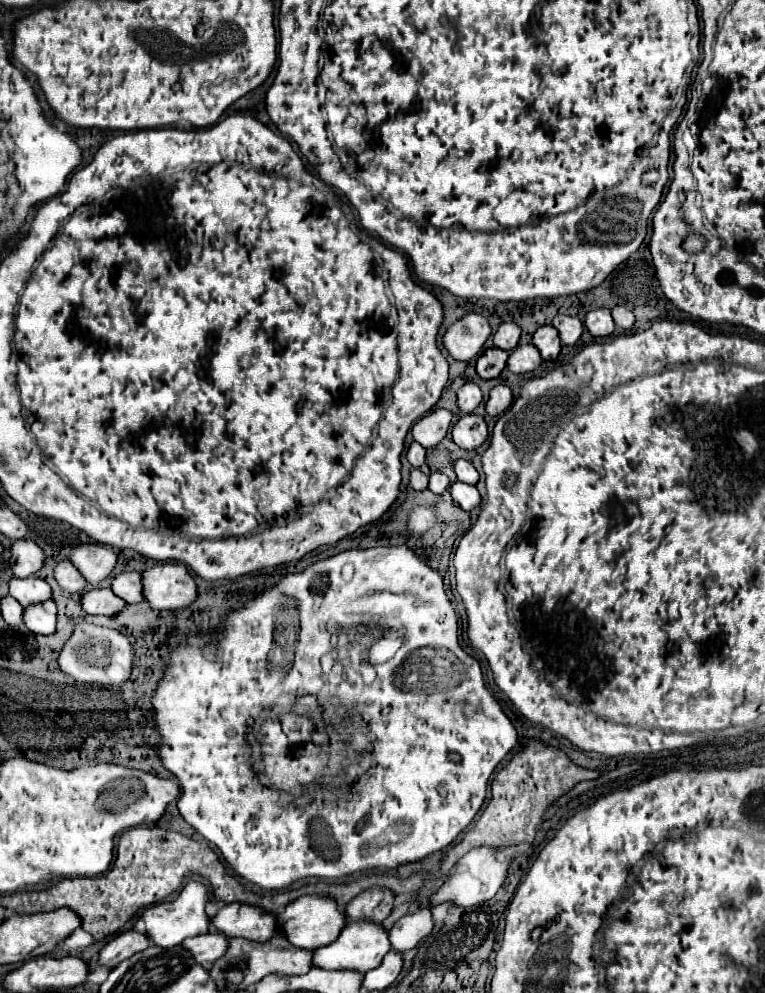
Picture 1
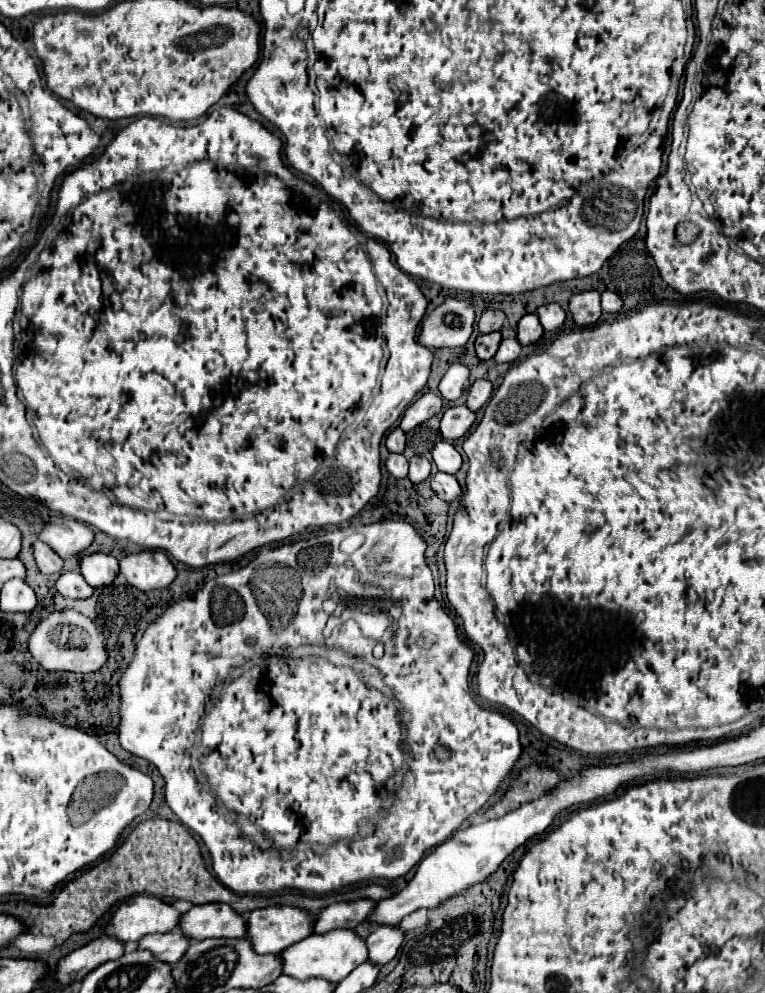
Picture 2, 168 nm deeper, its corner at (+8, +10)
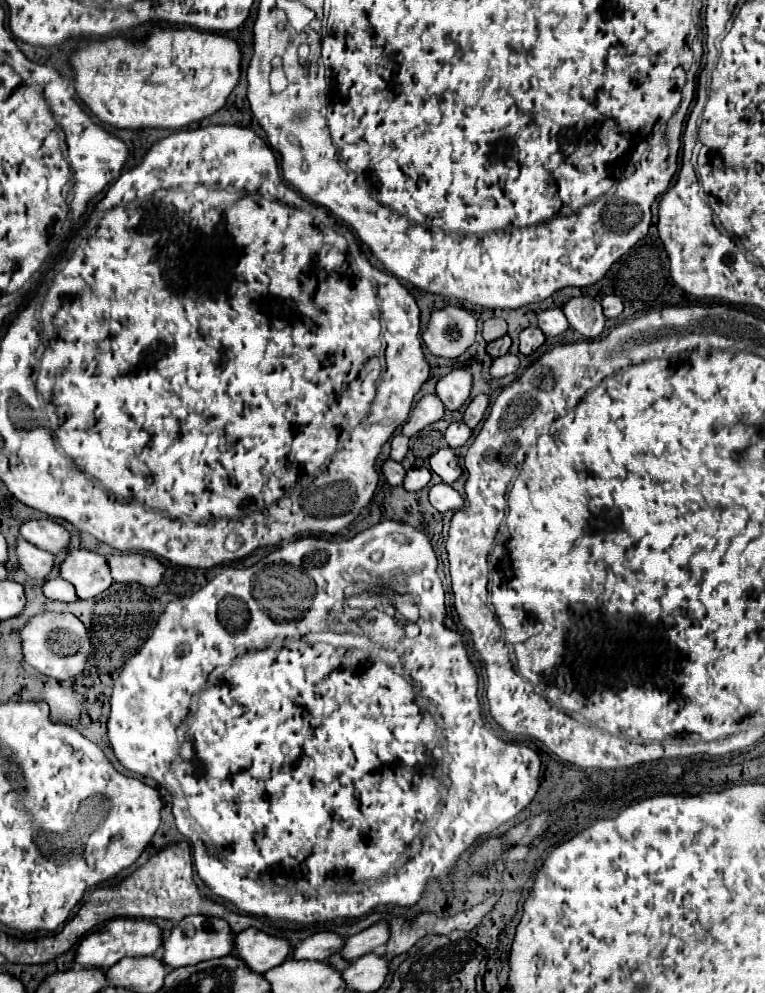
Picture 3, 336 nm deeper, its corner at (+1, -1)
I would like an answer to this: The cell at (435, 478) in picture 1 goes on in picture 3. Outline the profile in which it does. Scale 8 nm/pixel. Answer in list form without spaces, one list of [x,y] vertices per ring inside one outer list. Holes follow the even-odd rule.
[[[420,466],[420,468],[410,468],[408,472],[406,472],[406,476],[404,476],[404,484],[402,484],[402,488],[406,488],[406,490],[422,490],[426,484],[430,482],[430,470],[428,468],[424,468],[424,466]]]

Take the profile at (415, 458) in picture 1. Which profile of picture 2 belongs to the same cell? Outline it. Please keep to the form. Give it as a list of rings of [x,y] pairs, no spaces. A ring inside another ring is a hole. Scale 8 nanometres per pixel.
[[[397,427],[397,429],[393,429],[393,431],[389,433],[389,437],[387,437],[387,449],[389,449],[391,453],[403,453],[405,441],[407,441],[405,433]]]

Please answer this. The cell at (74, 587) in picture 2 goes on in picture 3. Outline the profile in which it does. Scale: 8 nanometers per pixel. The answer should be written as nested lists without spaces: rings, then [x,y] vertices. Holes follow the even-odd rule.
[[[50,578],[50,580],[46,580],[42,584],[42,592],[50,600],[62,600],[62,602],[74,602],[74,600],[78,600],[72,584],[68,584],[62,578]]]

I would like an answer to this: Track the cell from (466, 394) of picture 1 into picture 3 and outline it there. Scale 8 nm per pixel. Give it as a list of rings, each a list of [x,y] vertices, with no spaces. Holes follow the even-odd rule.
[[[458,368],[438,380],[436,394],[446,410],[458,410],[468,400],[470,388],[472,388],[472,376],[466,370]]]

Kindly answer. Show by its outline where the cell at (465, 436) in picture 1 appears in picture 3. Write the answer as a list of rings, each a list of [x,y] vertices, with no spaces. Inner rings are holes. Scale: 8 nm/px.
[[[452,422],[444,436],[446,436],[446,442],[450,448],[460,448],[472,436],[472,430],[464,422]]]

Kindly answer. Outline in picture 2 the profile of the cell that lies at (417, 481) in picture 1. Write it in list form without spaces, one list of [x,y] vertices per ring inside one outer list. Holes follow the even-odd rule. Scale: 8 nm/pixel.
[[[391,453],[389,459],[385,461],[385,465],[387,465],[387,471],[389,471],[393,477],[397,477],[397,479],[407,477],[407,473],[409,473],[409,461],[407,461],[403,455]]]

